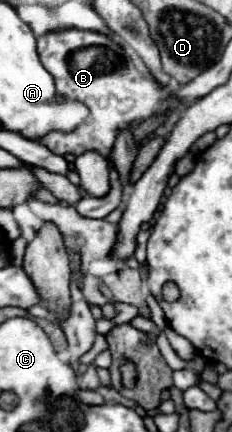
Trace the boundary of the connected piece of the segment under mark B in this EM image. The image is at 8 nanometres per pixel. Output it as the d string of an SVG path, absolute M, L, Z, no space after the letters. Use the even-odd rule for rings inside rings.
M59 30L37 38L37 50L43 66L51 72L57 84L57 92L71 100L79 100L89 108L89 118L73 132L49 132L41 142L55 154L85 154L89 150L109 158L119 132L141 124L155 114L171 114L181 100L173 94L165 94L163 86L155 78L147 78L135 68L127 48L113 42L109 36L87 30Z

